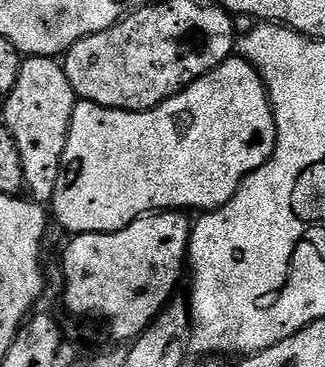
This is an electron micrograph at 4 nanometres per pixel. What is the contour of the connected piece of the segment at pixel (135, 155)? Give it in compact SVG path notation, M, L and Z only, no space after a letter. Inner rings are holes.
M230 56L212 72L204 74L202 78L196 78L191 85L184 86L178 94L149 110L112 110L94 102L78 101L67 136L67 148L63 152L61 179L53 194L51 209L57 213L58 224L63 229L70 230L70 235L73 236L119 232L130 226L136 218L143 218L146 214L154 212L193 212L193 209L197 209L197 212L212 212L218 210L220 206L225 206L237 195L241 181L248 174L259 169L272 156L273 149L276 147L277 117L273 114L273 105L269 103L269 92L265 89L265 81L252 62L246 62L240 56Z

